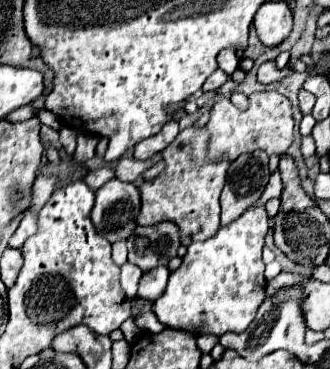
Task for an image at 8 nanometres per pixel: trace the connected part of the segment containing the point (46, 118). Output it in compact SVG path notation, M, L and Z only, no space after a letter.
M47 109L37 111L37 117L41 119L41 123L43 123L43 125L47 125L47 127L51 127L51 129L55 129L55 131L61 131L61 127L65 127L65 123L59 123L59 121L57 121L57 117L55 117L55 115L51 115Z

